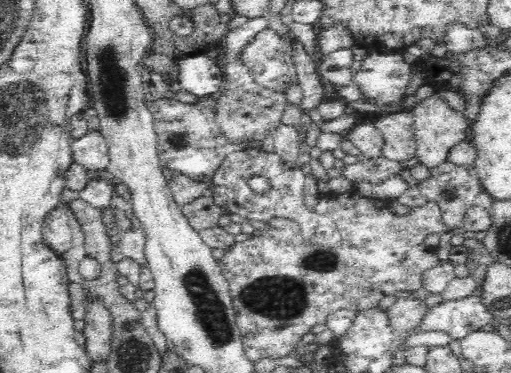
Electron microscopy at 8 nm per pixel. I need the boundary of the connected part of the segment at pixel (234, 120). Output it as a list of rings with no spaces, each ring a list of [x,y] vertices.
[[[255,17],[249,19],[245,25],[239,29],[231,29],[226,33],[219,49],[225,54],[225,84],[221,91],[225,91],[223,97],[217,99],[217,105],[213,107],[215,112],[215,124],[219,126],[219,132],[238,147],[243,147],[243,151],[260,149],[263,141],[267,137],[274,137],[274,131],[277,131],[279,124],[282,123],[284,109],[287,107],[287,101],[283,95],[264,89],[256,84],[255,79],[242,62],[240,54],[245,45],[255,38],[259,32],[269,28],[269,17]]]

